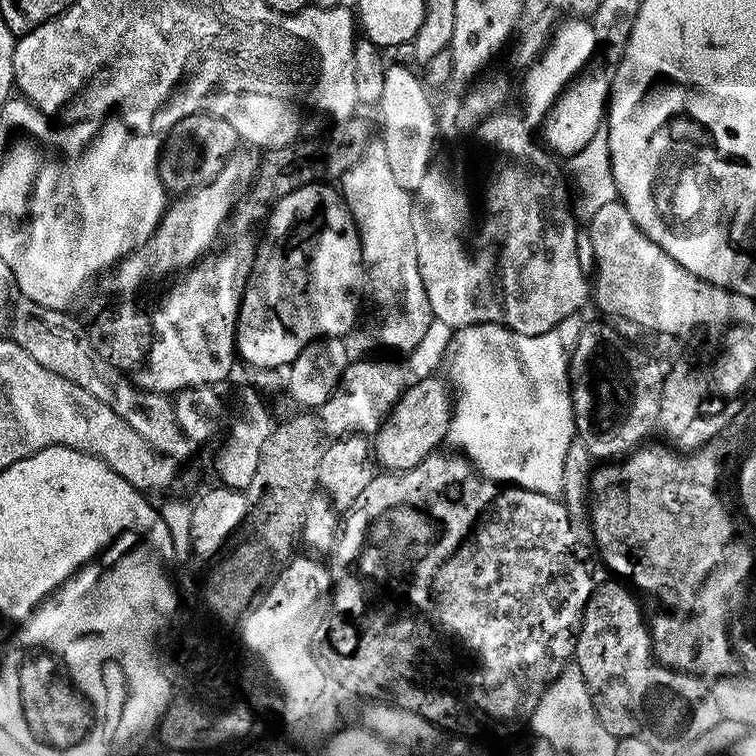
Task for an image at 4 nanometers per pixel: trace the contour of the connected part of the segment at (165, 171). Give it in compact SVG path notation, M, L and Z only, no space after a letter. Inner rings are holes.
M199 112L174 122L174 126L163 133L160 146L160 180L165 193L190 192L210 183L237 148L236 131L230 122L226 122L226 118Z

